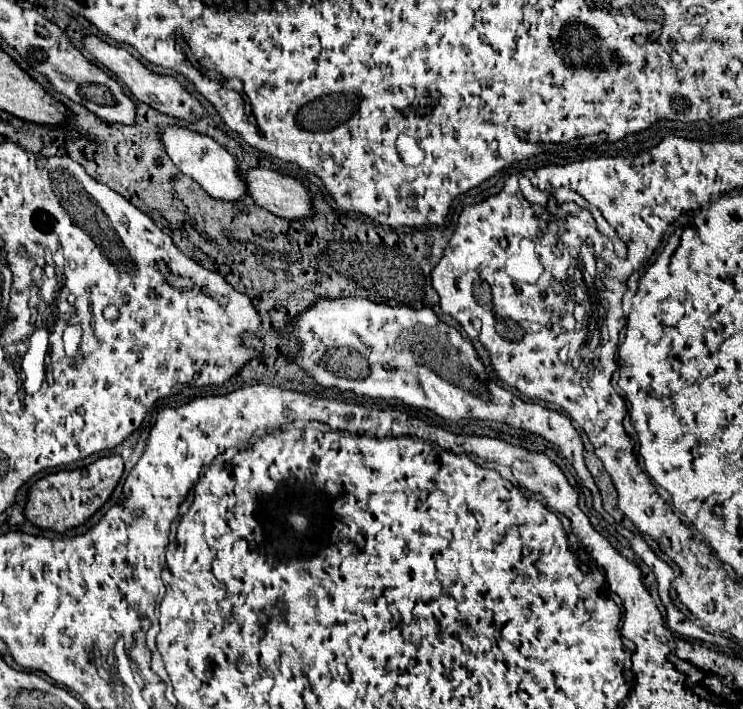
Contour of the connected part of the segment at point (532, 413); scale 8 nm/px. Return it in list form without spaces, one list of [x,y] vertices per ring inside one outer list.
[[[365,298],[317,300],[295,322],[295,336],[301,342],[301,354],[297,354],[293,360],[303,370],[307,370],[321,386],[337,386],[339,390],[351,390],[358,396],[371,396],[373,399],[400,400],[413,408],[429,408],[437,416],[455,422],[463,418],[491,420],[513,428],[521,428],[555,444],[577,470],[581,482],[591,490],[593,508],[631,542],[635,554],[655,572],[659,582],[659,594],[667,608],[669,628],[673,632],[703,642],[723,642],[721,636],[709,634],[693,622],[689,622],[689,628],[683,632],[681,624],[687,620],[687,616],[673,604],[669,594],[675,570],[667,562],[657,558],[639,534],[625,530],[603,510],[599,488],[595,486],[583,462],[581,436],[573,428],[571,420],[557,410],[547,410],[539,404],[523,402],[521,398],[513,396],[513,392],[505,390],[501,384],[495,386],[495,382],[487,378],[487,368],[473,344],[467,338],[463,338],[455,326],[441,322],[431,308],[413,310],[409,306],[375,304]]]

